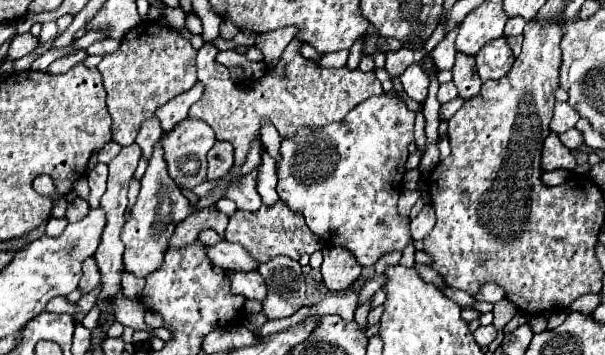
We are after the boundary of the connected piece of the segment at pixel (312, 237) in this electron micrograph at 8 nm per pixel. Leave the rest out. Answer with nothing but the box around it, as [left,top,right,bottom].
[224,200,324,262]

